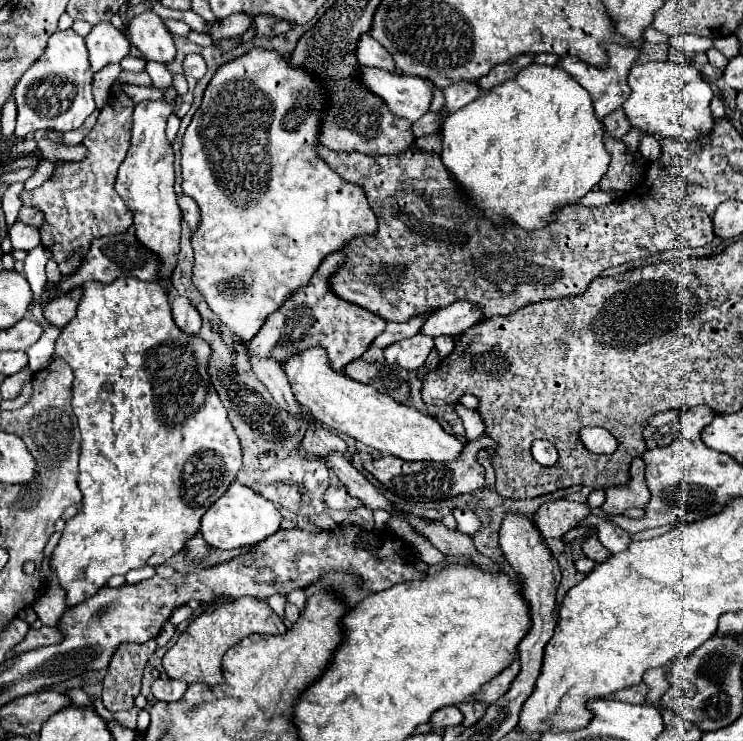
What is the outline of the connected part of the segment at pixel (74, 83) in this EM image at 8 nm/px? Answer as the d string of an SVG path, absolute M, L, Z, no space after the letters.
M72 30L54 32L48 40L44 54L24 72L14 88L14 98L18 106L16 136L24 138L32 130L52 128L56 132L70 132L84 124L84 120L94 112L92 96L94 72L90 68L88 50L84 38Z

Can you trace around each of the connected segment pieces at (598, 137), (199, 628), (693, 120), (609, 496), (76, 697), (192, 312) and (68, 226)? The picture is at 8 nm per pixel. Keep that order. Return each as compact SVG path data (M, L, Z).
M530 64L516 78L506 80L504 84L500 84L500 86L492 88L490 92L482 94L478 100L470 102L468 106L460 108L458 112L450 114L448 120L442 124L442 132L440 134L442 134L442 152L440 152L440 158L442 158L444 166L450 170L452 180L460 188L462 198L466 200L466 204L470 208L476 208L480 214L484 214L484 218L488 218L494 226L508 226L508 224L512 224L512 226L518 226L518 228L528 230L528 232L542 230L544 226L552 224L552 218L554 218L556 210L560 210L562 206L576 204L582 196L586 196L602 180L602 176L606 174L608 164L610 164L610 156L606 154L606 148L604 148L604 142L602 142L604 140L604 128L602 128L602 122L596 122L590 94L574 78L570 78L558 66Z
M238 598L228 602L212 612L200 614L196 620L188 624L188 630L178 638L178 642L164 654L162 666L172 680L182 680L186 684L202 682L208 686L216 686L224 682L222 672L222 656L232 648L236 642L244 640L250 634L284 634L286 626L280 618L272 612L266 602L256 598Z
M646 62L632 66L628 76L632 94L624 102L624 112L630 124L644 134L660 134L662 138L696 142L714 130L714 116L710 112L712 88L690 64L678 62Z
M634 458L630 466L630 482L624 486L604 488L606 500L602 504L602 512L608 516L620 516L628 508L642 508L650 502L650 490L645 480L645 464L642 458Z
M71 688L66 695L76 704L76 706L92 706L92 700L88 698L88 694L82 688Z
M174 298L172 300L172 316L174 316L174 322L176 326L180 326L180 330L184 334L192 334L196 336L200 332L200 326L202 326L202 320L200 320L200 314L196 312L196 308L188 302L188 298Z
M124 92L112 96L102 108L96 126L84 138L88 156L84 162L56 162L56 170L50 180L40 188L22 192L22 202L26 206L36 206L44 212L46 224L40 228L42 244L52 252L56 262L64 262L74 250L82 254L88 252L88 246L94 238L116 236L126 232L132 224L132 212L126 208L122 198L114 190L116 172L130 148L130 130L132 130L132 110L134 104Z

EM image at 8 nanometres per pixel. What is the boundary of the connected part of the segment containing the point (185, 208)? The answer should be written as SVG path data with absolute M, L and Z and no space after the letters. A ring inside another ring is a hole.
M178 194L178 206L182 208L182 218L188 222L190 230L196 230L198 218L200 218L200 210L198 210L196 202L192 198L188 198L186 194Z

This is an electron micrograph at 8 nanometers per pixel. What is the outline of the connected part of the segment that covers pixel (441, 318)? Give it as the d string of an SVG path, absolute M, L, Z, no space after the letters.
M454 302L452 306L436 310L436 314L432 314L432 318L428 318L428 322L424 324L422 334L428 334L432 338L440 334L460 336L480 320L480 310L476 310L472 302Z

